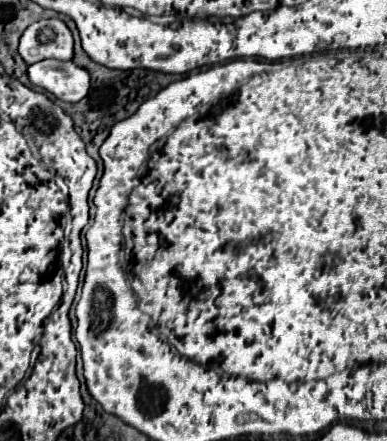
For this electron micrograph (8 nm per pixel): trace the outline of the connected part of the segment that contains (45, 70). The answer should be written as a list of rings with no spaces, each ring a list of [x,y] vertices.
[[[40,61],[28,67],[28,77],[36,87],[42,87],[66,103],[78,103],[90,91],[90,75],[72,61]]]

